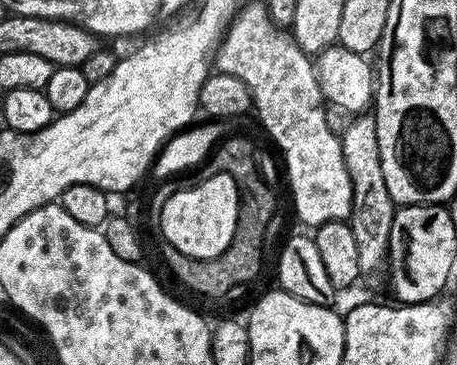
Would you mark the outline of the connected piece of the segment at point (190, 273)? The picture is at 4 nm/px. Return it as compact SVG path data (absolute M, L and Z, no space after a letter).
M237 136L234 140L225 138L213 148L208 157L208 171L216 174L225 172L237 183L237 197L239 210L235 222L235 234L223 250L210 260L196 260L185 256L181 252L170 251L165 264L173 271L173 276L185 288L198 292L201 296L225 296L232 288L240 284L249 284L261 272L261 259L265 256L265 235L269 232L269 223L277 212L277 200L271 189L265 185L263 177L257 173L257 160L253 157L253 144L243 137Z

